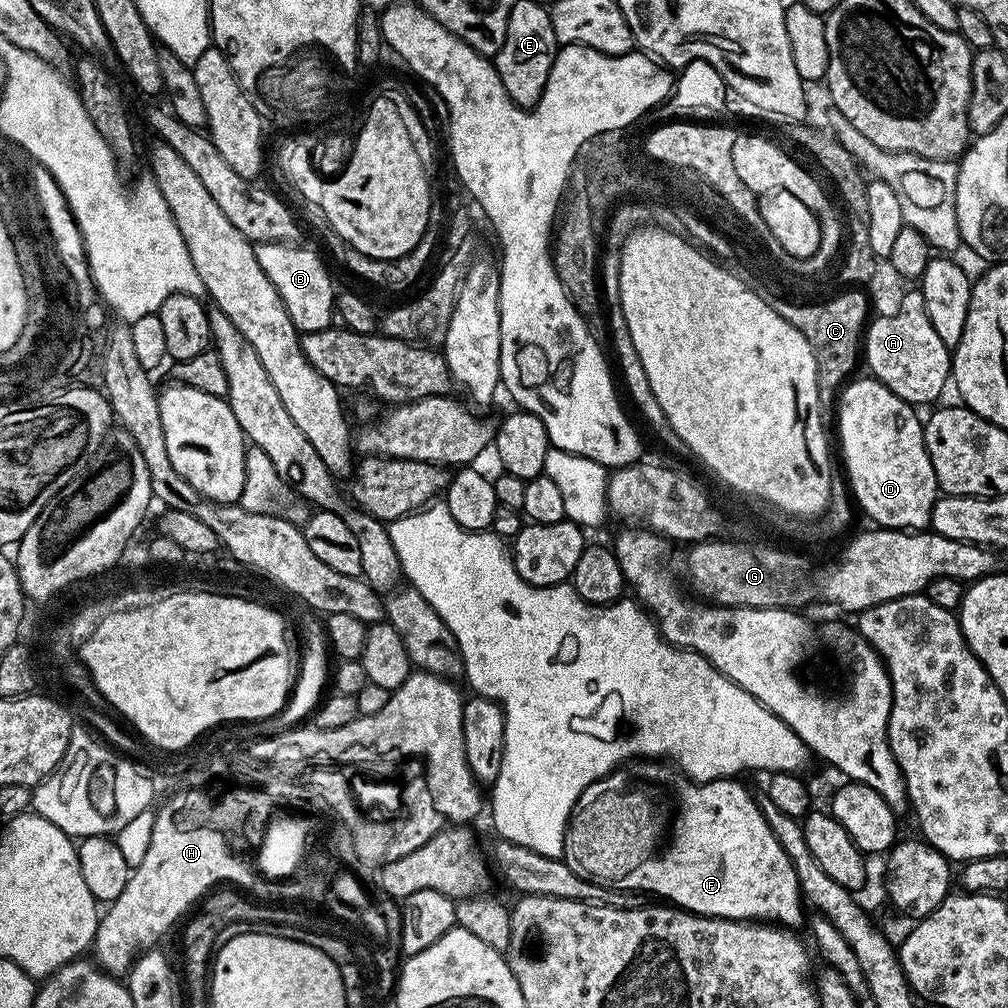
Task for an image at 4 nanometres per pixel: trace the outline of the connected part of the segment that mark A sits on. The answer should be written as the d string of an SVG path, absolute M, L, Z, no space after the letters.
M919 290L905 291L902 306L898 306L894 314L876 316L867 325L862 340L862 356L865 361L868 359L868 368L872 371L869 373L875 379L913 406L934 403L943 394L944 387L949 387L952 352L942 338L938 338Z

